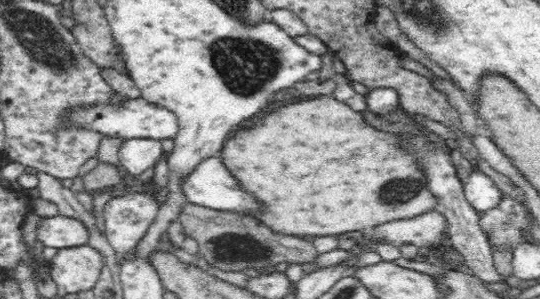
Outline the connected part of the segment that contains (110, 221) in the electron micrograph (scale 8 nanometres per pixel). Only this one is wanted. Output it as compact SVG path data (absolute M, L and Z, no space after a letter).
M151 178L147 185L149 187L139 187L136 190L127 192L124 196L111 198L104 205L105 236L107 243L113 249L113 258L115 258L115 266L117 267L120 267L128 259L135 243L143 237L149 223L153 221L153 217L157 213L157 207L161 195L164 193L164 188L154 178Z

